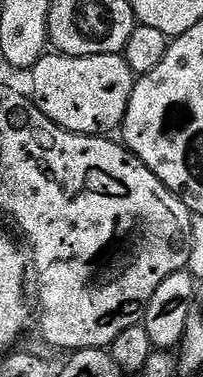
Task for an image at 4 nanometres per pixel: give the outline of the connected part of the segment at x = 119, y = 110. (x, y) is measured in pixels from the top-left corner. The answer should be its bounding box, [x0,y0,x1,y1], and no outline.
[29,53,136,136]

